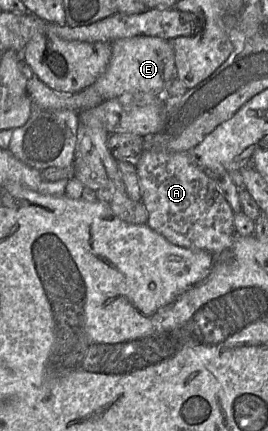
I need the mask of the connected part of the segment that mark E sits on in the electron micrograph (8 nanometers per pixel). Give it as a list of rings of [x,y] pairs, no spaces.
[[[135,36],[111,43],[112,56],[108,67],[94,84],[76,93],[59,93],[45,85],[36,75],[27,81],[27,93],[32,105],[49,110],[74,109],[81,111],[95,107],[106,100],[124,95],[150,94],[162,96],[169,82],[175,78],[175,53],[167,39],[153,36]]]

